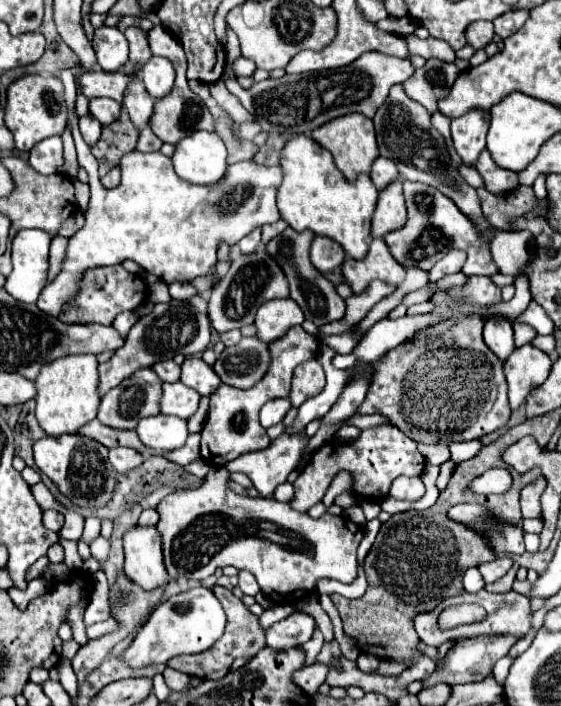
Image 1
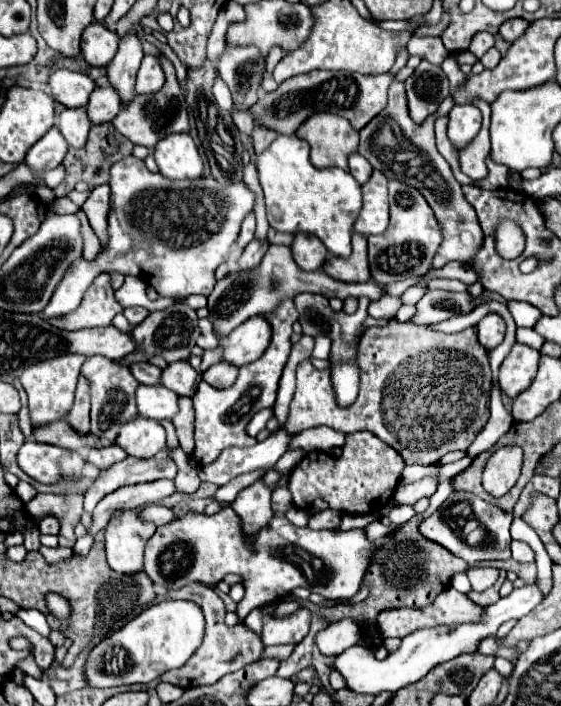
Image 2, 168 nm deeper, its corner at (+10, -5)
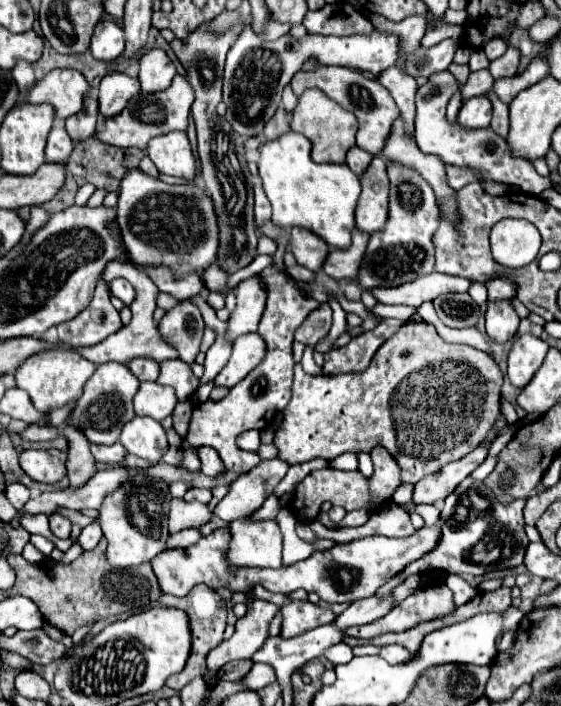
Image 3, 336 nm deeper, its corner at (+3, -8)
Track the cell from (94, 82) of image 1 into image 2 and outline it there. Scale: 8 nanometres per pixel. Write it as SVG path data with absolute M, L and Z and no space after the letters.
M57 69L49 77L51 95L63 107L83 107L89 101L95 81L85 73L75 73L69 69Z

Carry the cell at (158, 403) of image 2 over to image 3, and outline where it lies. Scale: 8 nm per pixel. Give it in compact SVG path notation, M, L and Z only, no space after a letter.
M142 382L138 394L134 396L136 416L150 416L154 420L164 420L172 416L178 398L170 386L160 386L156 382Z

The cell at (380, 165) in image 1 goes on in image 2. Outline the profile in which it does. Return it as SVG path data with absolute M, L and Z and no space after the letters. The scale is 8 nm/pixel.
M349 155L349 173L359 181L359 183L365 183L369 177L371 177L371 171L373 167L369 167L369 163L365 163L365 157L363 155Z

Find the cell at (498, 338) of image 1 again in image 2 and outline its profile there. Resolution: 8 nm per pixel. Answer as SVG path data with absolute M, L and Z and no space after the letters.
M489 313L485 315L479 325L477 325L477 331L479 331L479 343L485 347L485 349L495 349L503 337L505 337L505 321L501 315L497 313Z

